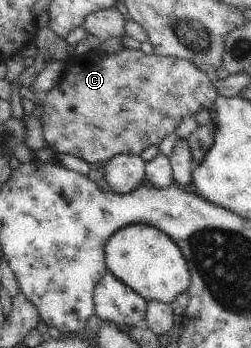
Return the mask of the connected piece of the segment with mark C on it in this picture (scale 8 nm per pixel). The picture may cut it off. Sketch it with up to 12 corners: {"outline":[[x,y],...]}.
{"outline":[[73,55],[40,122],[55,153],[140,156],[209,109],[212,75]]}

